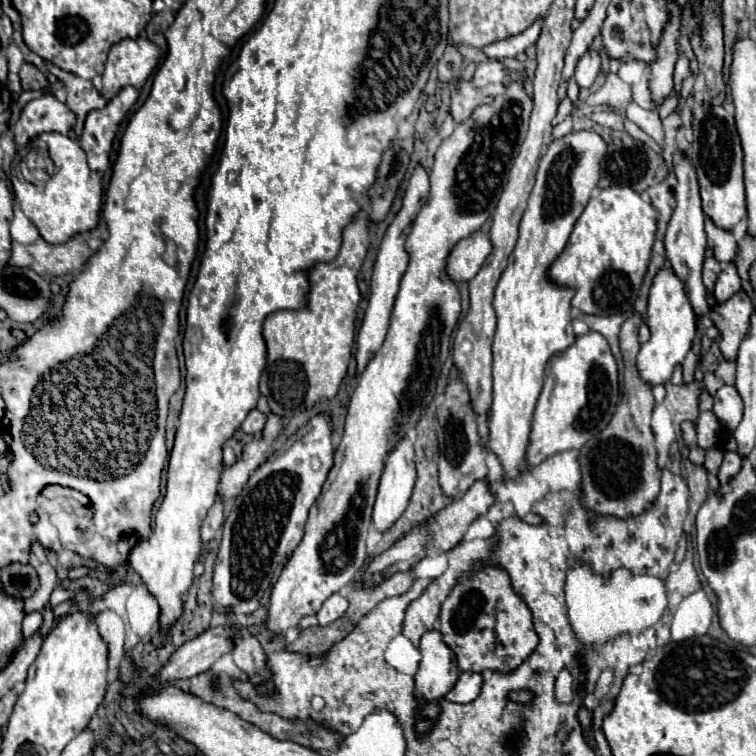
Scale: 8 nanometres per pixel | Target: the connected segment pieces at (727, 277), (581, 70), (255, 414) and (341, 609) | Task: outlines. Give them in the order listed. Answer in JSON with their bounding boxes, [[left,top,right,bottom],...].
[[714,262,742,302],[574,48,602,88],[242,410,266,434],[316,594,348,626]]

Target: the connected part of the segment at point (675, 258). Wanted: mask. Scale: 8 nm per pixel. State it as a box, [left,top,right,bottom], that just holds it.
[666,154,708,314]

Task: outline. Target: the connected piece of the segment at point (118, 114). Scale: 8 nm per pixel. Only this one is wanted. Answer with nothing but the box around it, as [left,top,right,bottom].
[80,86,138,172]

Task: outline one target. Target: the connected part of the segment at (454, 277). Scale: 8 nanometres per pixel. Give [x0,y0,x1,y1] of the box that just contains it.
[446,232,492,284]

